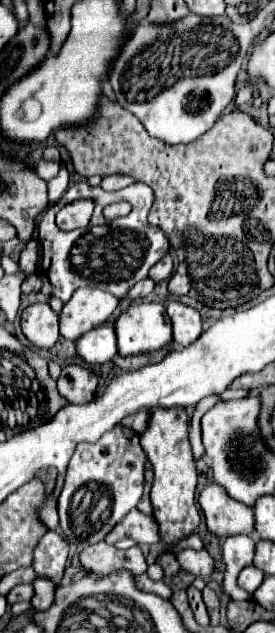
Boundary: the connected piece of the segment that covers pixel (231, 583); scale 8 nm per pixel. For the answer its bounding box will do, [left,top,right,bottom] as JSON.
[223,535,255,601]

